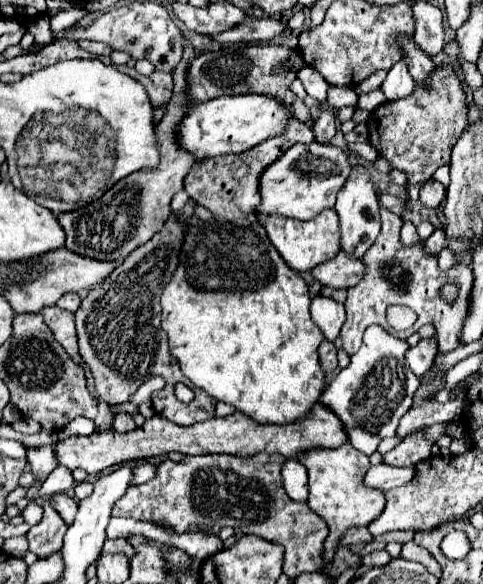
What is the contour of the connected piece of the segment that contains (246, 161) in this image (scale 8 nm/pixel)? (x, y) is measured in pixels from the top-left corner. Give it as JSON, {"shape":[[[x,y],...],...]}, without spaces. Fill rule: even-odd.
{"shape":[[[293,118],[283,136],[269,138],[263,144],[257,144],[255,148],[251,148],[249,152],[225,154],[225,156],[217,156],[217,158],[207,158],[203,164],[201,162],[195,164],[193,170],[185,178],[185,192],[189,194],[189,198],[193,202],[211,210],[218,222],[219,220],[237,222],[237,220],[246,218],[247,214],[255,212],[255,208],[259,206],[257,180],[259,180],[261,172],[273,160],[277,160],[289,148],[289,144],[311,142],[311,140],[313,140],[313,130],[307,128],[303,122],[299,122],[297,118]]]}

